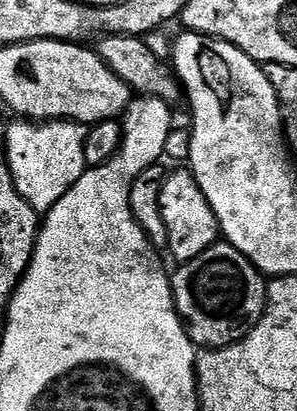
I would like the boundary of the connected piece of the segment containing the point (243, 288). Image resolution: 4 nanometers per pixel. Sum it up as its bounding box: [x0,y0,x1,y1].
[171,243,267,349]

